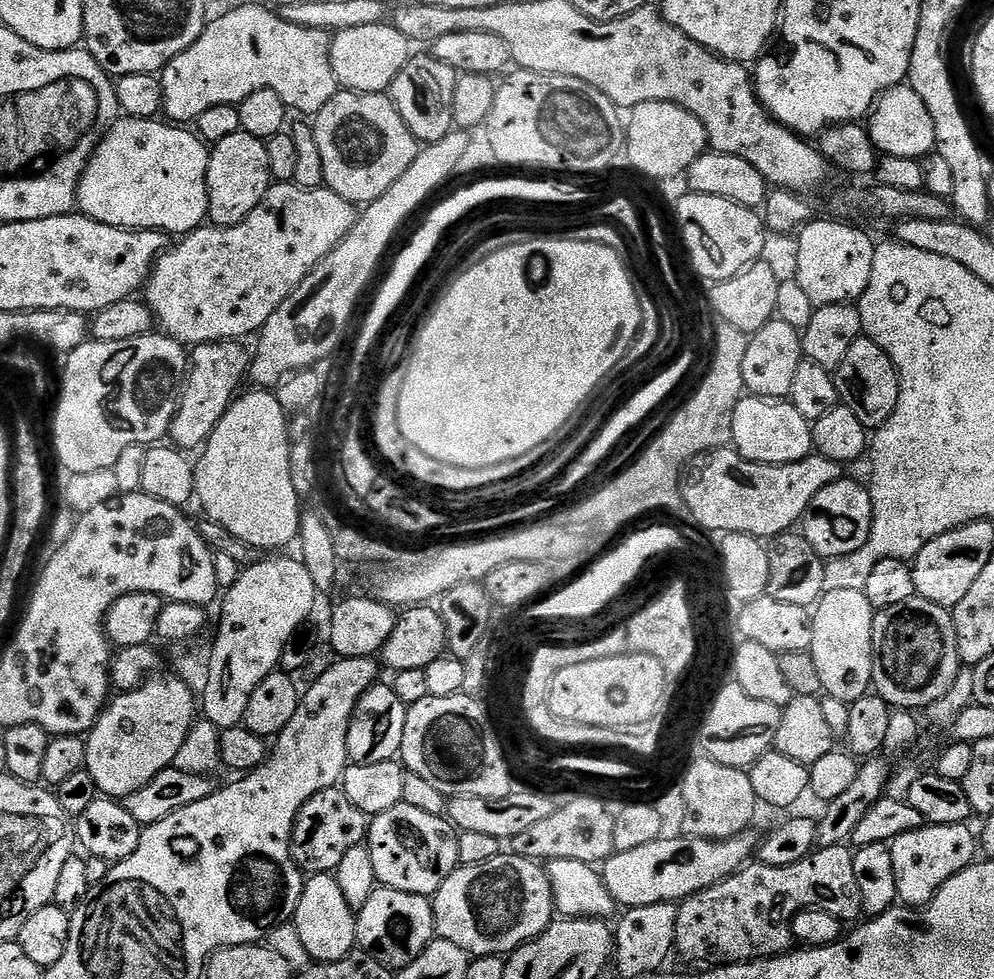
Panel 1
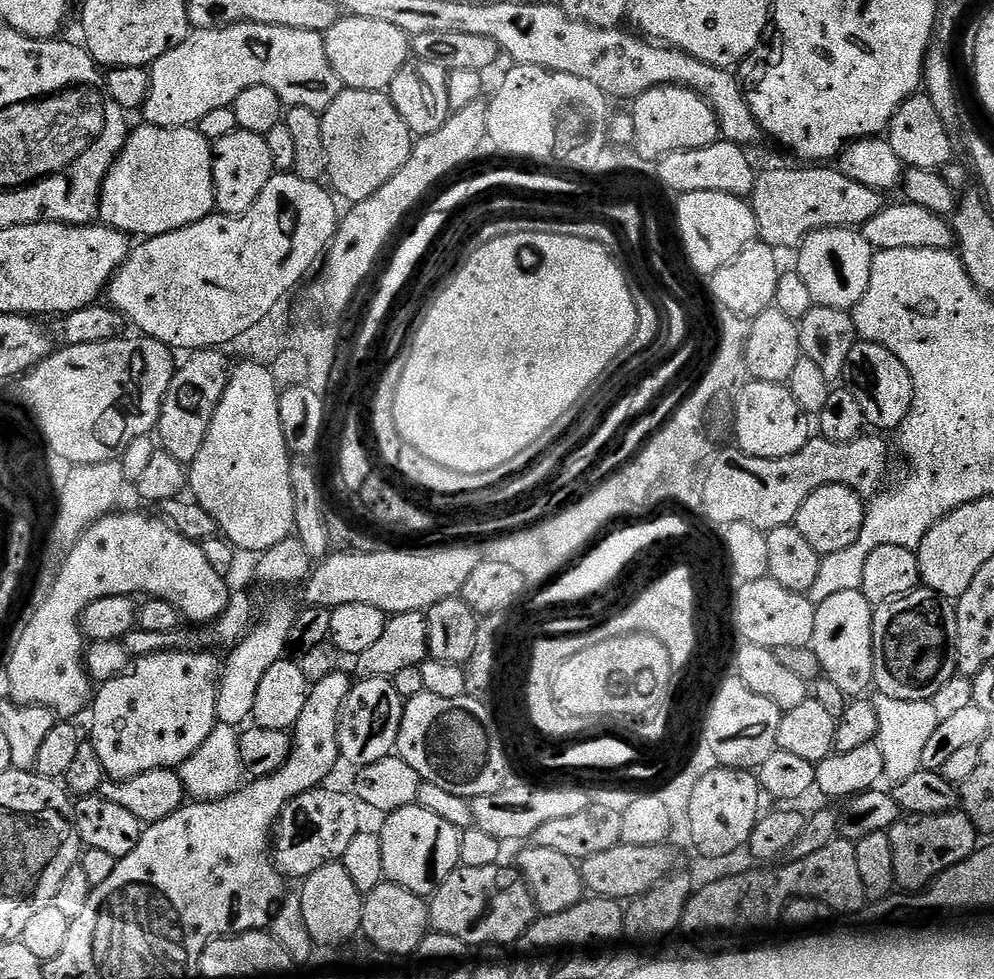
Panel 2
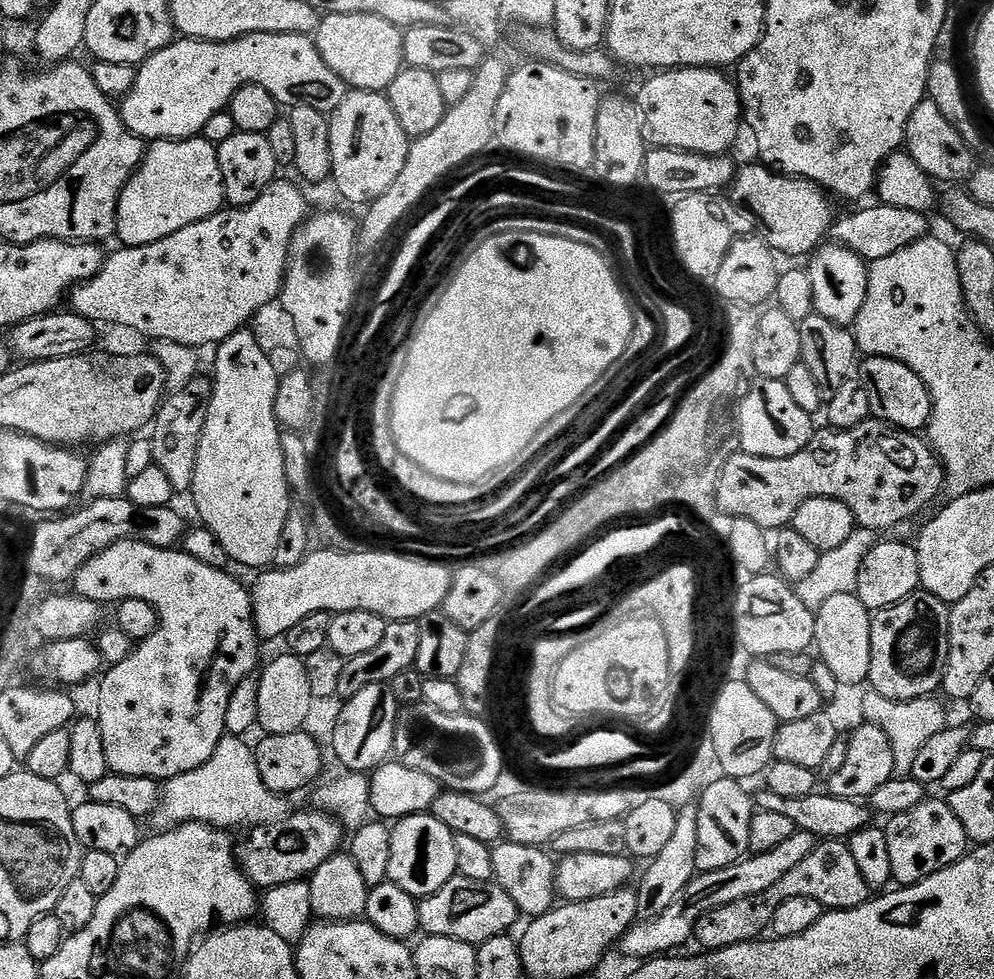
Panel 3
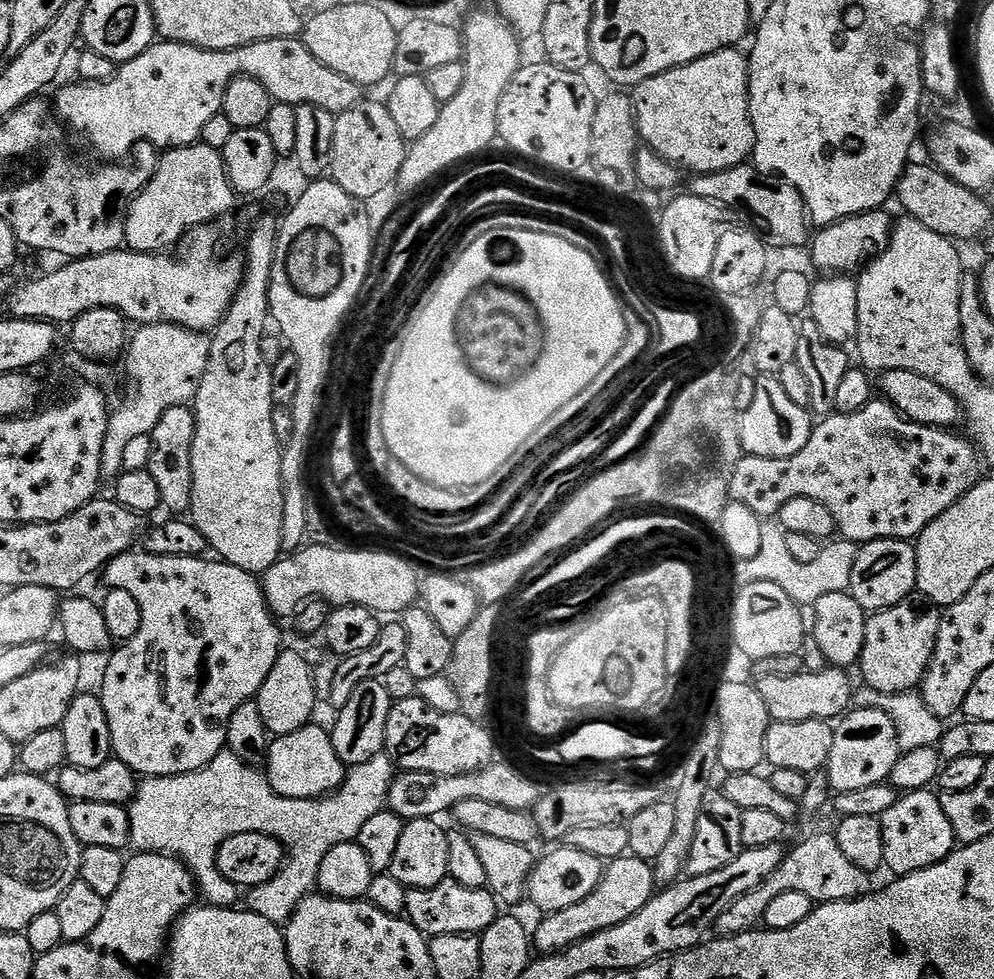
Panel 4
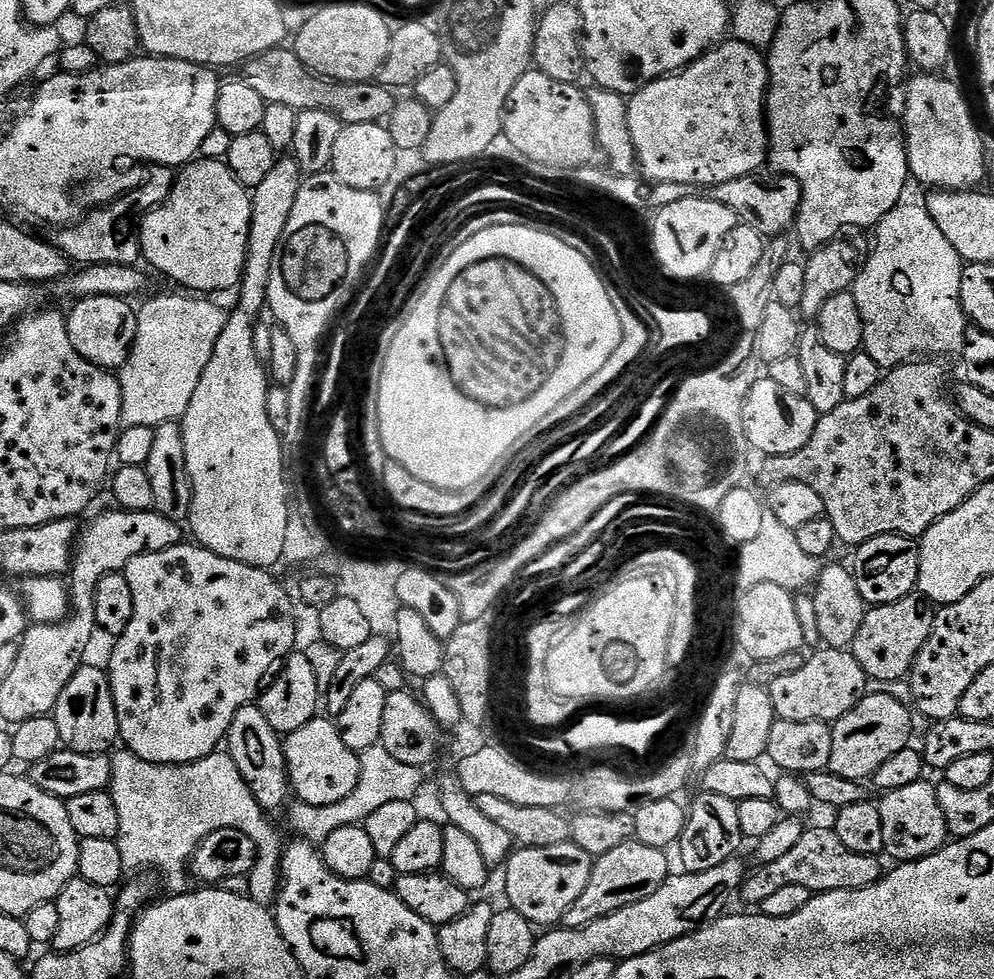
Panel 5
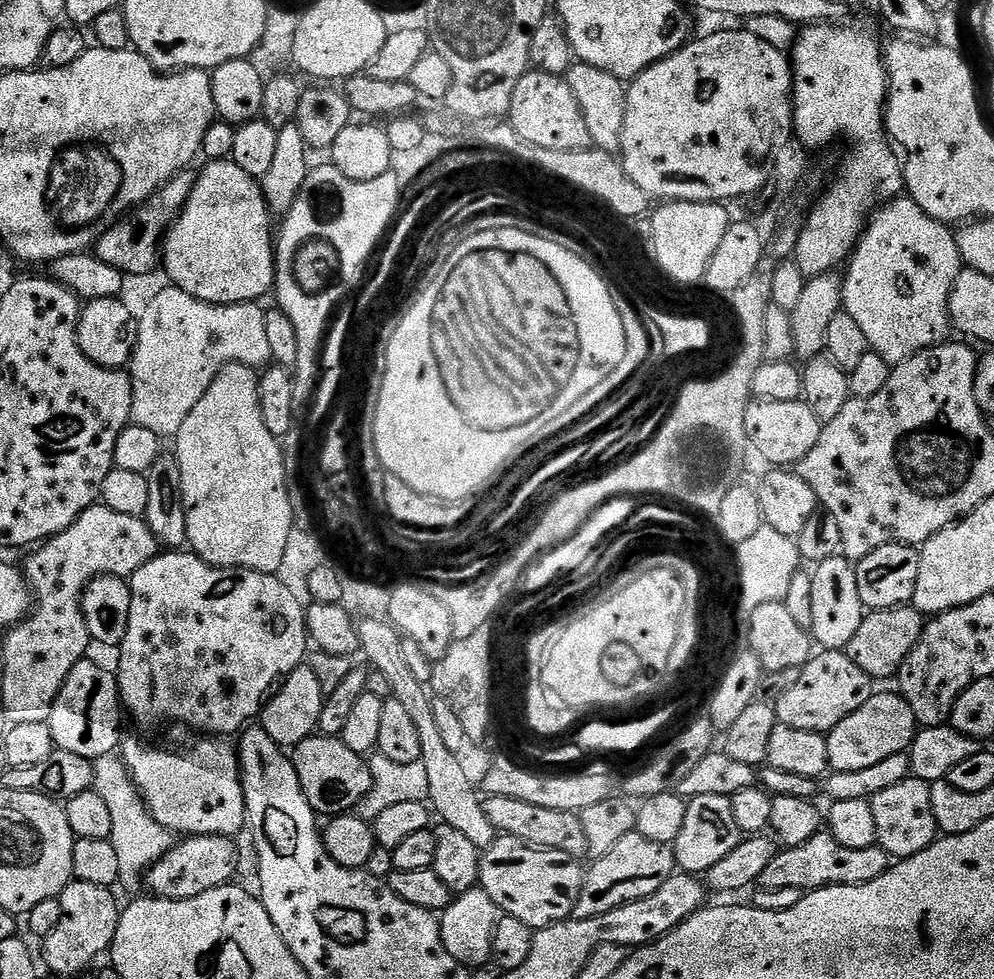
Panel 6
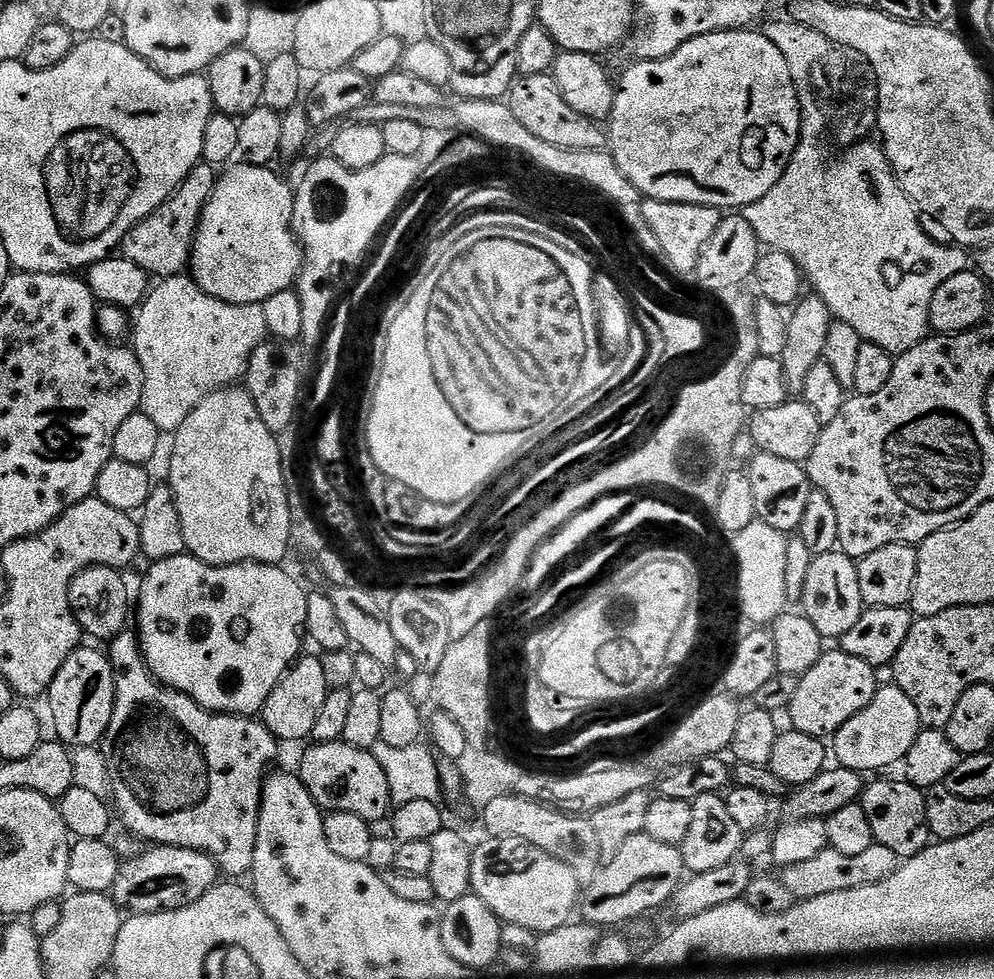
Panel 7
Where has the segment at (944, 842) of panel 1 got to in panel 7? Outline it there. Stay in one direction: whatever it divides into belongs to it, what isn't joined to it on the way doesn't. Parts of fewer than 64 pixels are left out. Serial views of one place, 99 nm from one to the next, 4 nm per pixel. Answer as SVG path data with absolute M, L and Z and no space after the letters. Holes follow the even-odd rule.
M903 778L876 780L873 784L871 781L861 792L858 803L862 806L862 810L866 810L866 819L870 821L873 841L894 850L894 854L898 854L901 861L919 854L933 839L930 826L926 822L924 792Z

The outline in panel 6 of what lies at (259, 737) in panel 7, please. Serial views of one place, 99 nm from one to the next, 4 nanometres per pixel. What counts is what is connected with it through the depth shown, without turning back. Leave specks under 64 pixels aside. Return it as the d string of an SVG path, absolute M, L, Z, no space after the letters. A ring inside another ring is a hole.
M204 738L201 740L204 740L201 742L201 744L196 744L193 746L193 748L186 749L185 752L171 752L171 750L168 748L151 748L151 746L148 744L135 744L134 741L125 739L122 744L122 759L123 759L124 765L128 767L128 773L132 775L132 784L136 787L137 792L140 793L141 800L144 801L144 807L147 808L150 815L153 816L154 819L156 819L156 823L161 824L162 827L164 827L165 830L167 830L169 833L181 832L179 835L184 838L187 838L189 836L229 836L231 838L239 837L238 835L239 832L241 831L243 833L246 828L246 821L248 818L248 807L246 806L246 802L244 801L244 787L242 786L242 778L240 777L240 758L239 758L237 749L233 747L233 745L231 748L231 746L228 745L226 741L224 741L227 739L224 739L224 738Z

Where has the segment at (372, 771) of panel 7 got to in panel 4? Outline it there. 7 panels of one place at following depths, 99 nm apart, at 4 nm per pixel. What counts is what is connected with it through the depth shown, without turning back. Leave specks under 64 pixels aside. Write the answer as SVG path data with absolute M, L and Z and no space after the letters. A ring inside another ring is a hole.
M309 722L306 727L285 736L277 736L269 743L266 775L268 785L282 798L319 800L344 785L346 766L334 750L329 729L319 728L316 722Z

